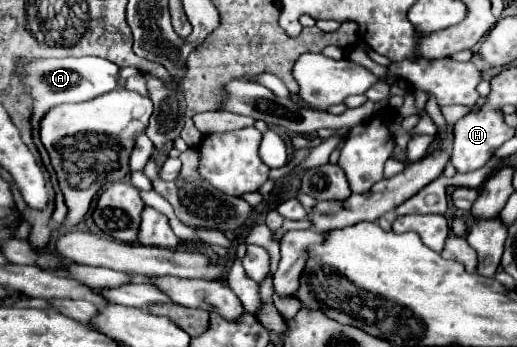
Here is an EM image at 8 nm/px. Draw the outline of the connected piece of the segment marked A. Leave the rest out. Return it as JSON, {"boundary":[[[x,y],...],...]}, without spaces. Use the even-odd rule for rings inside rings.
{"boundary":[[[82,56],[82,58],[40,58],[40,60],[28,60],[24,62],[24,68],[18,72],[20,82],[28,90],[32,98],[32,136],[34,142],[38,140],[38,122],[44,112],[48,112],[52,106],[64,104],[64,102],[86,102],[90,98],[96,98],[100,94],[106,94],[116,88],[116,76],[118,66],[96,56]]]}

